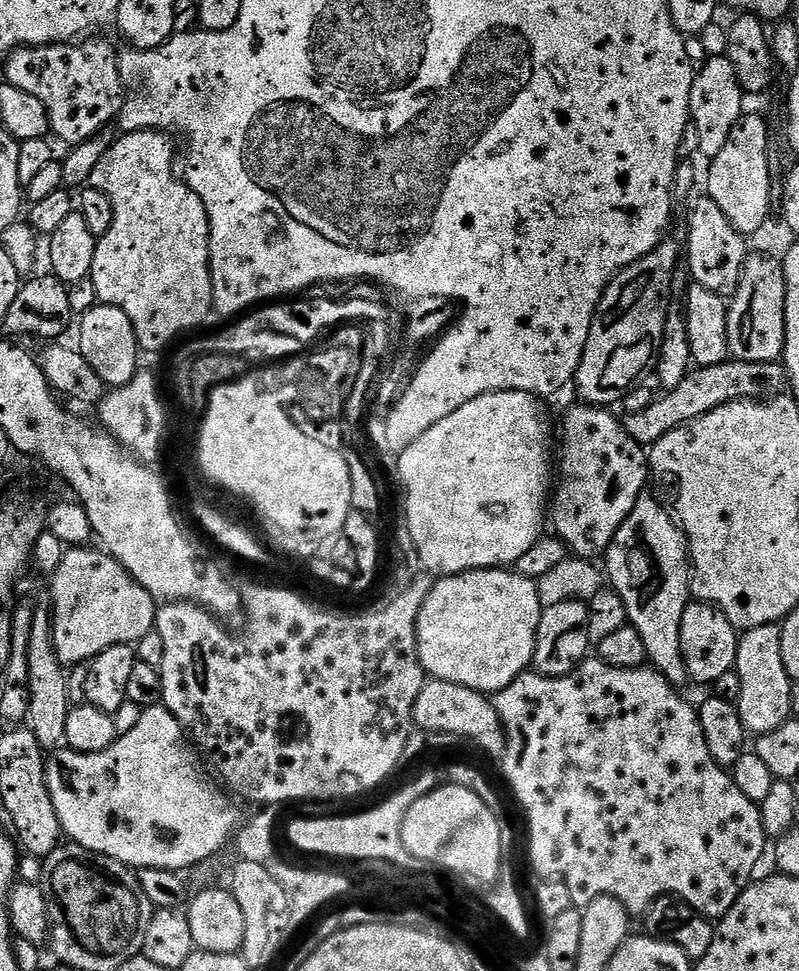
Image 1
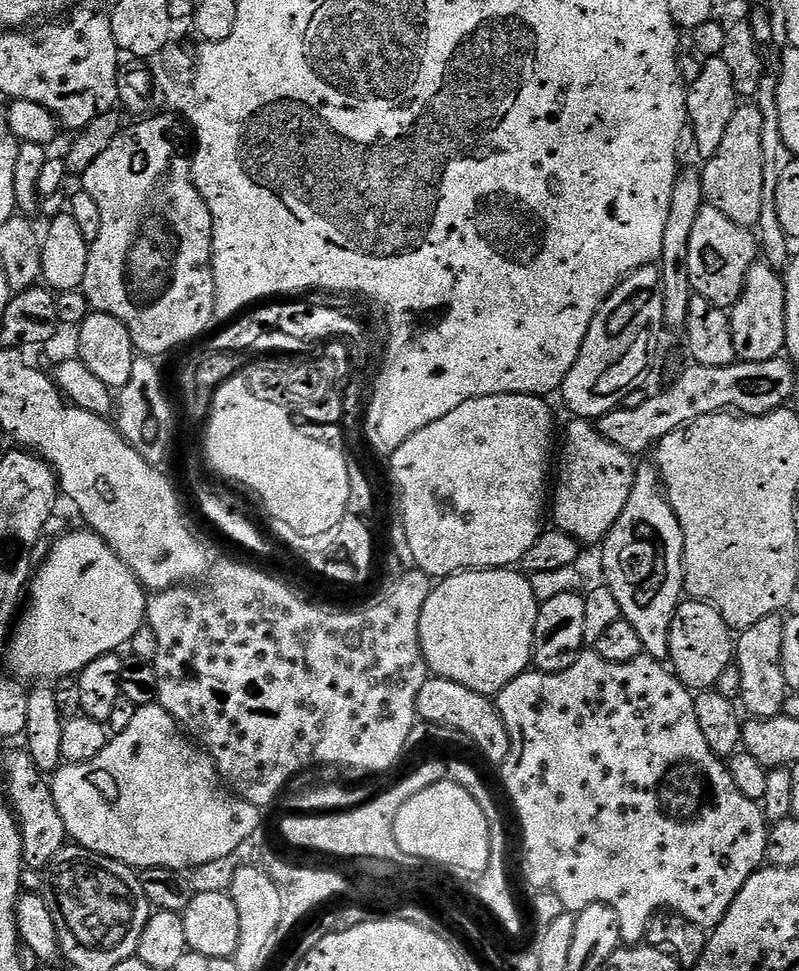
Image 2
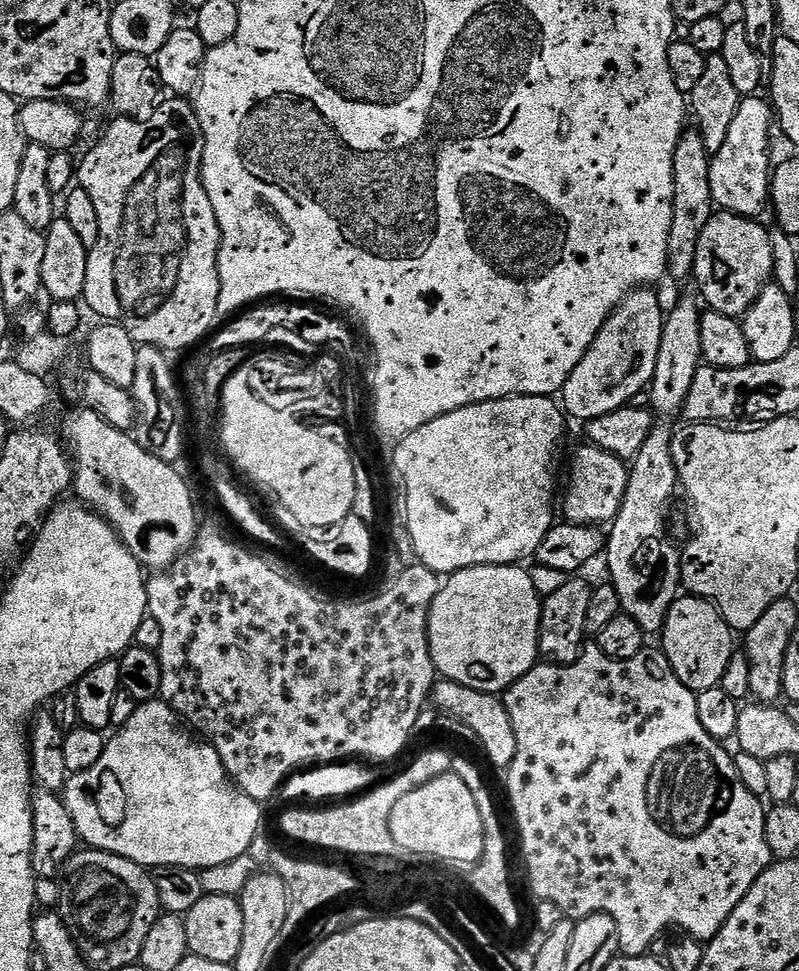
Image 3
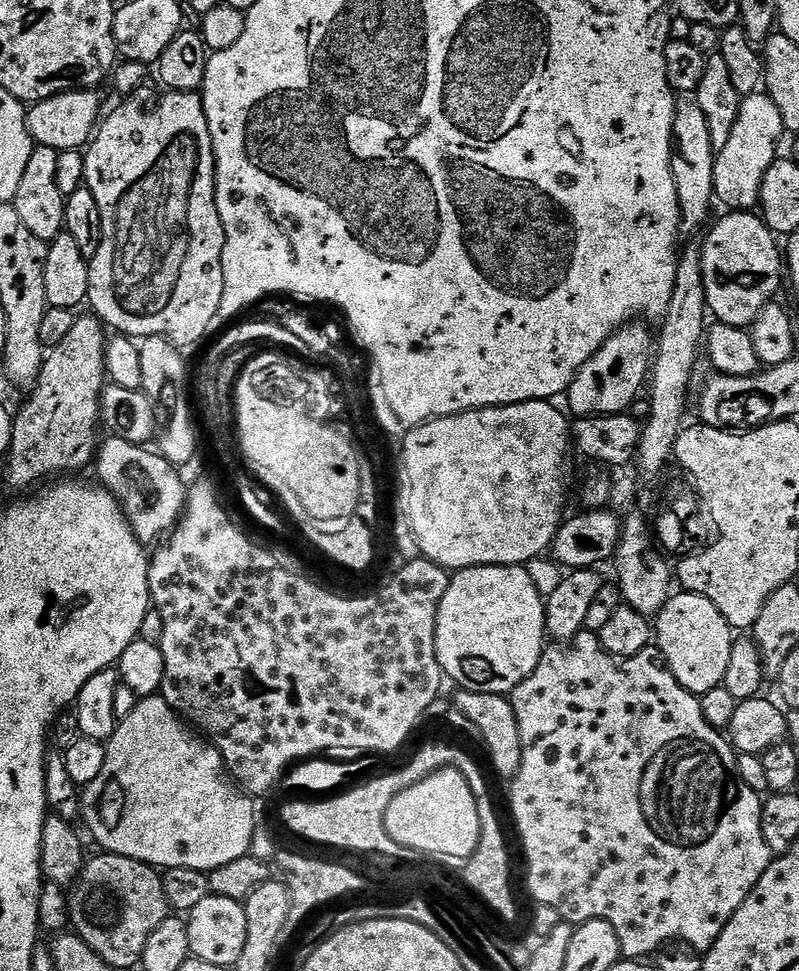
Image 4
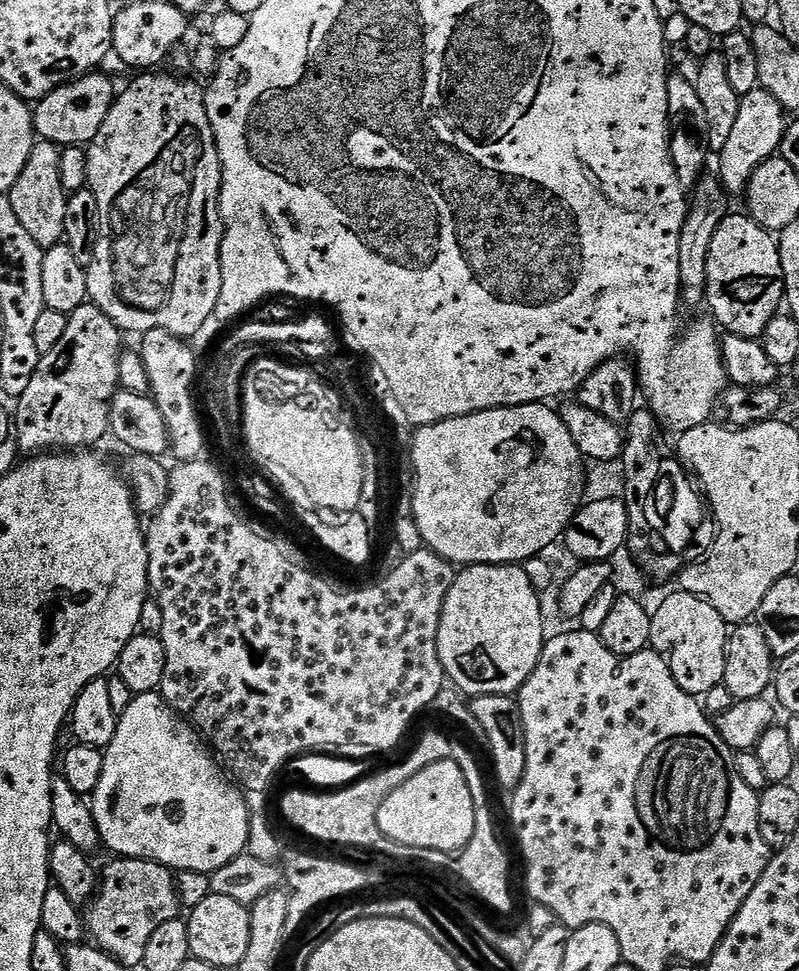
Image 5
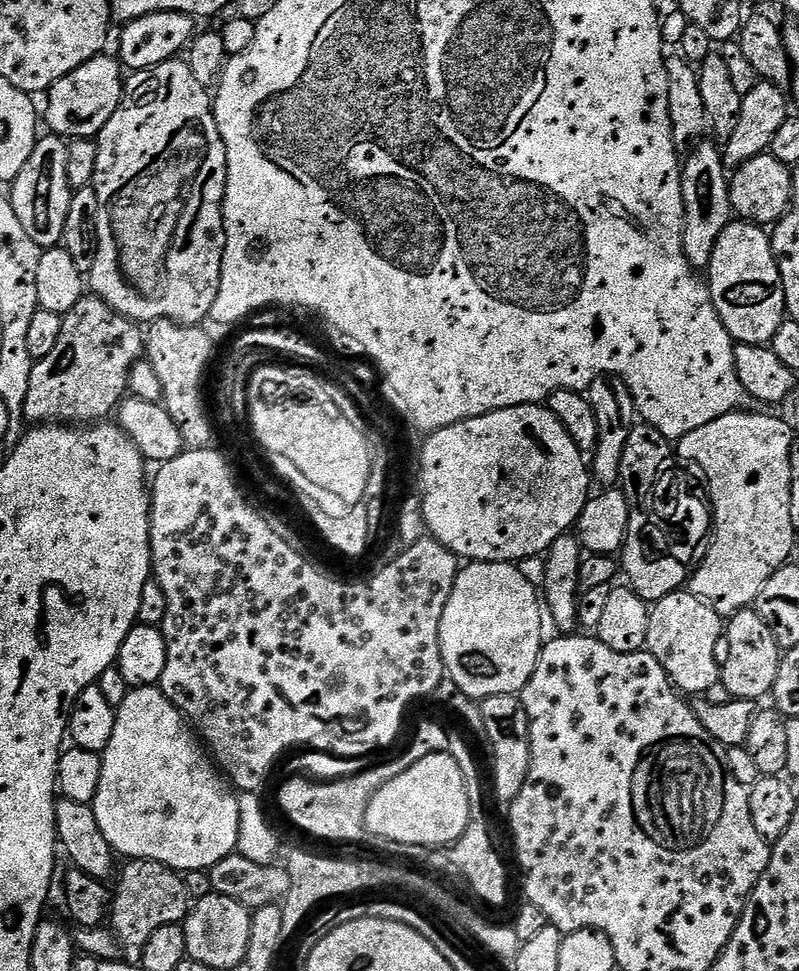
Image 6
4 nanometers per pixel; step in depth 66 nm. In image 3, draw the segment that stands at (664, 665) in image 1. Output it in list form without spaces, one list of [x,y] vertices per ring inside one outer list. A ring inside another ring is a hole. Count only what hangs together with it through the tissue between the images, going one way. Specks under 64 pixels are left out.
[[[684,296],[671,309],[667,309],[662,326],[662,346],[658,346],[658,366],[650,385],[650,408],[659,419],[653,423],[642,450],[630,461],[630,475],[626,498],[606,536],[606,557],[610,582],[618,590],[623,615],[634,618],[645,634],[663,633],[666,614],[681,591],[680,553],[672,540],[668,540],[668,507],[672,495],[678,492],[678,477],[672,453],[674,423],[668,416],[679,417],[688,401],[694,374],[702,366],[701,305],[692,296]]]

